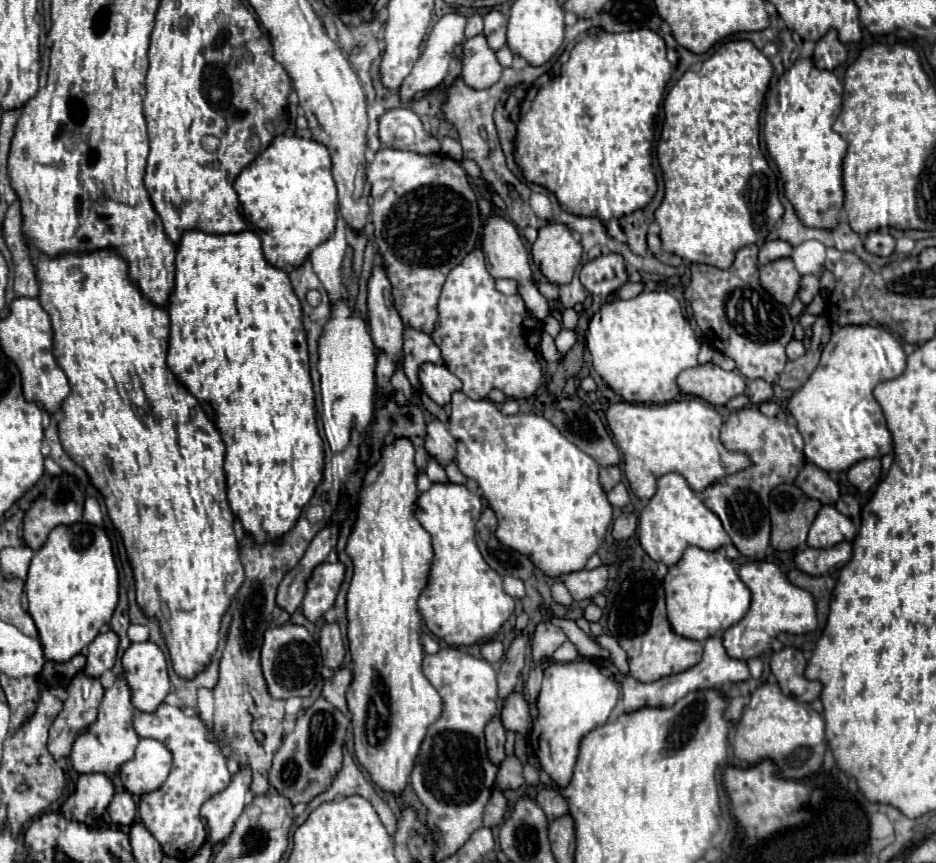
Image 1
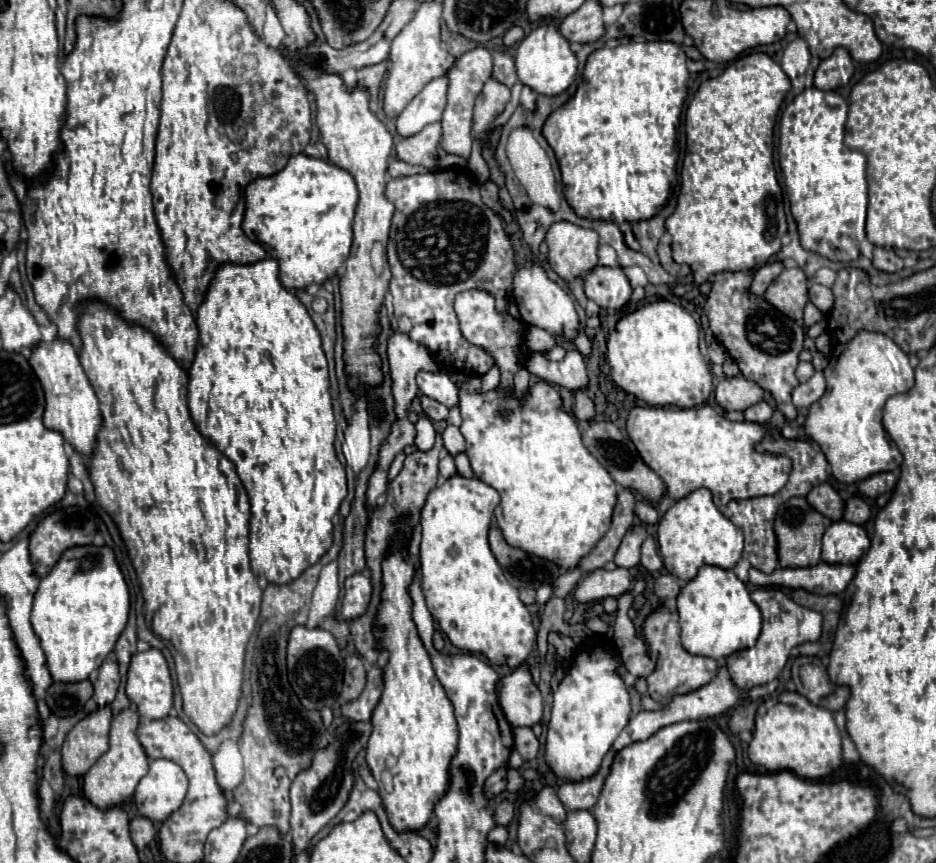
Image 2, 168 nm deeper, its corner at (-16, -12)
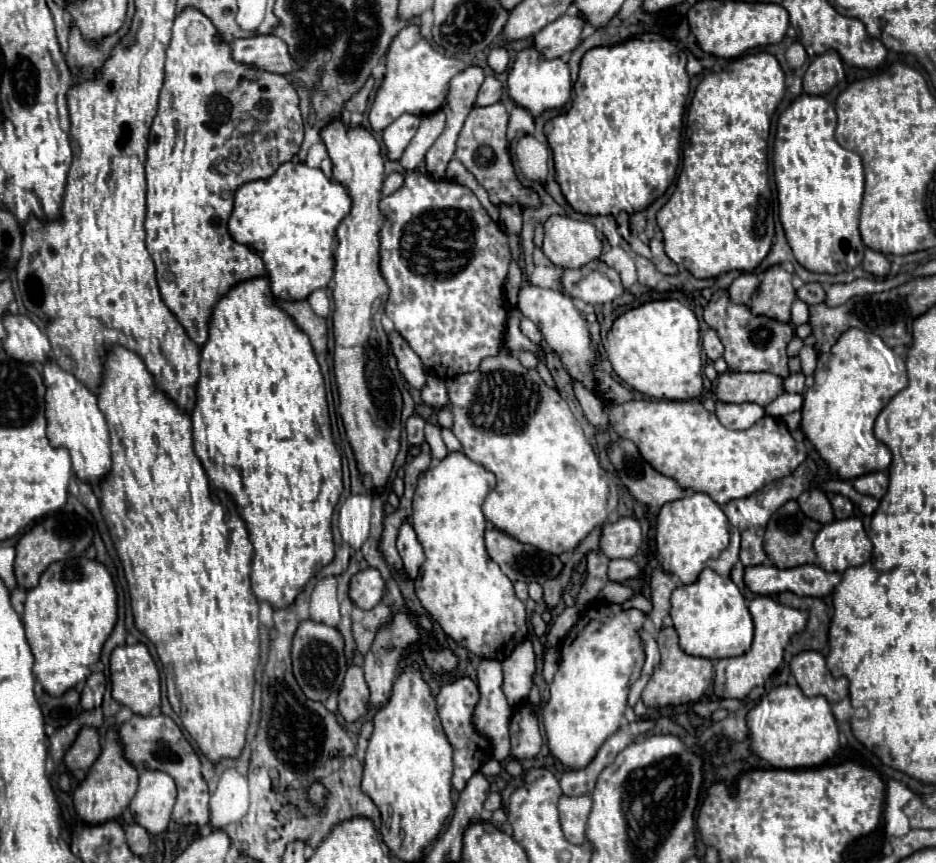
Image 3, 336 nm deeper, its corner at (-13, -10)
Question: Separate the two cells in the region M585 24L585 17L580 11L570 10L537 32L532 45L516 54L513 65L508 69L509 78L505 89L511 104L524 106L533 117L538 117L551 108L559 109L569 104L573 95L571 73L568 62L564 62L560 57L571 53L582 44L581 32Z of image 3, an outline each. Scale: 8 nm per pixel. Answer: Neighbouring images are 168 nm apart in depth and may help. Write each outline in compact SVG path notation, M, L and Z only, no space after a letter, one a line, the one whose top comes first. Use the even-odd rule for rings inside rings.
M570 10L537 32L532 45L542 51L548 59L560 58L582 44L581 32L585 24L585 17L580 11Z
M534 45L523 48L516 54L513 65L508 69L509 78L505 91L511 99L511 104L524 106L533 117L538 117L542 112L551 108L559 109L569 104L573 95L573 84L567 63L561 58L548 59Z

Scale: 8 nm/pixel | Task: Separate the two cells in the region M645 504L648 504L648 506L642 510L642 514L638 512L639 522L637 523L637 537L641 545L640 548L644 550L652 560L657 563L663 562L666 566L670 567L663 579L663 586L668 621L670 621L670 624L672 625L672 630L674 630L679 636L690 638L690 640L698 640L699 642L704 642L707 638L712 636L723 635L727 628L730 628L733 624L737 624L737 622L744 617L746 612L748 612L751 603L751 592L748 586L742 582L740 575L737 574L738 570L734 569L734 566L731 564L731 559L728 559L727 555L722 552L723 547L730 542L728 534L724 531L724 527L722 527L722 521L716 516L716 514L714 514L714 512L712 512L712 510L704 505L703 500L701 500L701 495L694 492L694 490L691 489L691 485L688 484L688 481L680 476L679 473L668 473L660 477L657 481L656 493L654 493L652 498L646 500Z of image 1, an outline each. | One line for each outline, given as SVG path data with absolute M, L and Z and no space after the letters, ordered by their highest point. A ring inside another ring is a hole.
M668 473L657 481L654 496L646 500L648 504L642 514L638 512L637 537L641 549L655 562L663 562L671 567L680 560L687 546L698 546L702 550L722 550L730 542L722 527L722 521L701 500L701 495L691 489L688 481L679 473Z
M687 546L680 560L671 566L663 579L668 621L679 636L704 642L707 638L723 635L727 628L744 617L751 603L751 592L742 582L738 570L722 550L706 551L698 546Z

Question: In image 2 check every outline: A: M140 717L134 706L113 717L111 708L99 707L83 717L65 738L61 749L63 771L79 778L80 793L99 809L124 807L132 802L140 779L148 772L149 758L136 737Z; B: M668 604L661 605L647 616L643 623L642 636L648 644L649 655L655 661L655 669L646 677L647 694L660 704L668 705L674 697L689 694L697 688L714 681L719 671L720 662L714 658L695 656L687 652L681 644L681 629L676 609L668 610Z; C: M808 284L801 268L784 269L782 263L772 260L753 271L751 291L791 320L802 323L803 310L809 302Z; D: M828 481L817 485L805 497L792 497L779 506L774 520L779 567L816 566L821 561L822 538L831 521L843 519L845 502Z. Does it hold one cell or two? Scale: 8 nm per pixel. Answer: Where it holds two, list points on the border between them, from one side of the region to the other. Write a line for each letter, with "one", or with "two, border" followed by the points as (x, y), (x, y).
A: two, border (113, 717), (108, 733), (108, 748), (81, 778)
B: one
C: two, border (783, 268), (767, 286), (763, 293), (764, 296)
D: two, border (805, 497), (805, 500), (812, 507), (830, 521)

